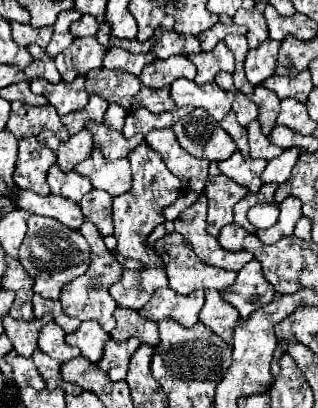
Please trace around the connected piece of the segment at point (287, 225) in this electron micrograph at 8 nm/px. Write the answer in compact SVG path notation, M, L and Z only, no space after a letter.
M286 198L284 202L280 202L280 218L272 228L266 230L258 230L256 236L264 242L264 244L274 244L284 236L290 236L296 222L302 218L302 204L298 198Z

